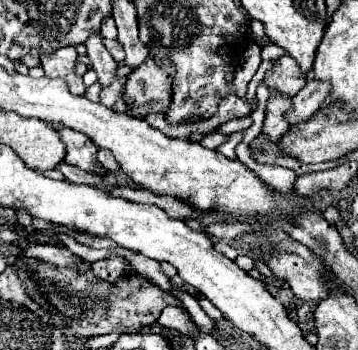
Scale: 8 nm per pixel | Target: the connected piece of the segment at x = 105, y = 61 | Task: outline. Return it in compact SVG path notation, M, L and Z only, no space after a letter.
M99 32L91 34L89 40L85 42L85 46L87 46L87 56L89 56L89 62L91 62L91 68L97 72L99 82L103 86L111 84L115 80L117 62L111 58L107 48L103 46L103 36Z

